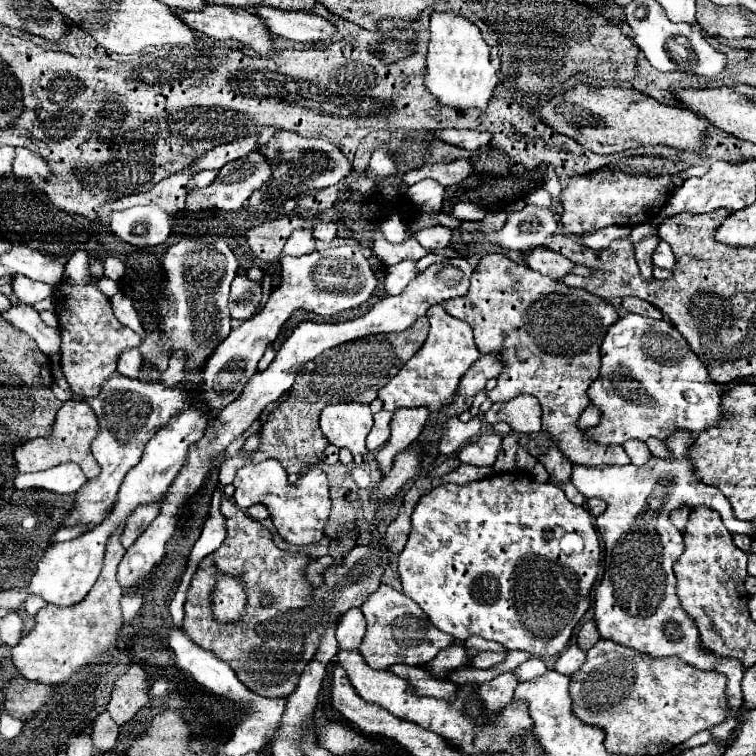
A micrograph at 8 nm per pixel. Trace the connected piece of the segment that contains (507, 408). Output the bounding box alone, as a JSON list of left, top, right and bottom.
[485,395,541,435]

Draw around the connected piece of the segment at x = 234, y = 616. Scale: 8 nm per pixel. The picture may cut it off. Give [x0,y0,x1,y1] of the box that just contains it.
[213,575,245,623]

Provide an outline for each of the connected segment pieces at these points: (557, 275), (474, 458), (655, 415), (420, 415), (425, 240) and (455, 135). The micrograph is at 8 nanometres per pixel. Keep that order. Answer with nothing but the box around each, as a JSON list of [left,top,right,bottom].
[[523,247,573,279],[459,433,501,467],[587,313,727,445],[377,407,429,475],[415,227,453,251],[433,129,493,151]]

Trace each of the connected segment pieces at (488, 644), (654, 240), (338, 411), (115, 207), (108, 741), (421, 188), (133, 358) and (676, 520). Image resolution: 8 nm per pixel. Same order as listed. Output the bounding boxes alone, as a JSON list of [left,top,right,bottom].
[[465,637,505,663],[635,235,659,279],[321,403,373,455],[99,171,191,219],[91,711,119,751],[407,179,445,213],[117,349,143,379],[671,505,691,531]]

